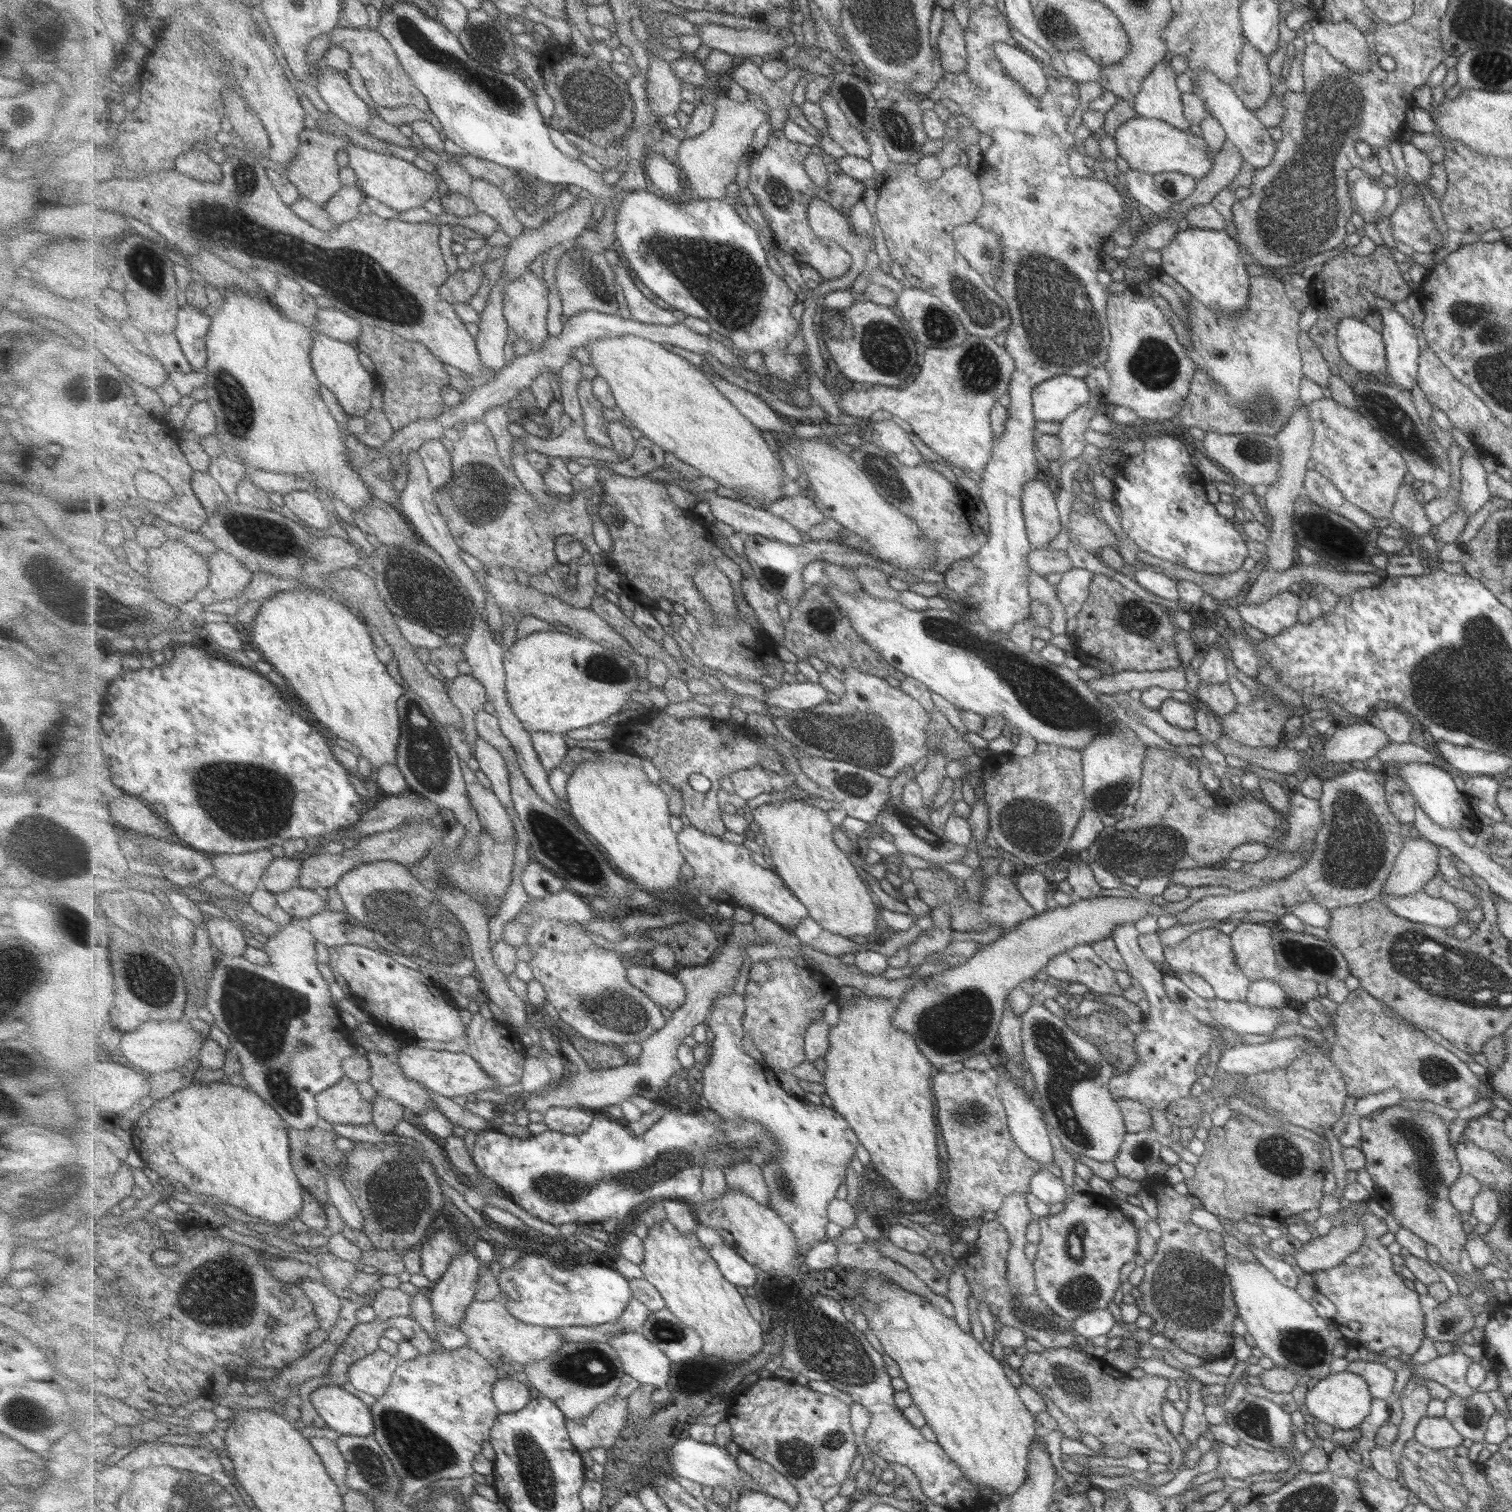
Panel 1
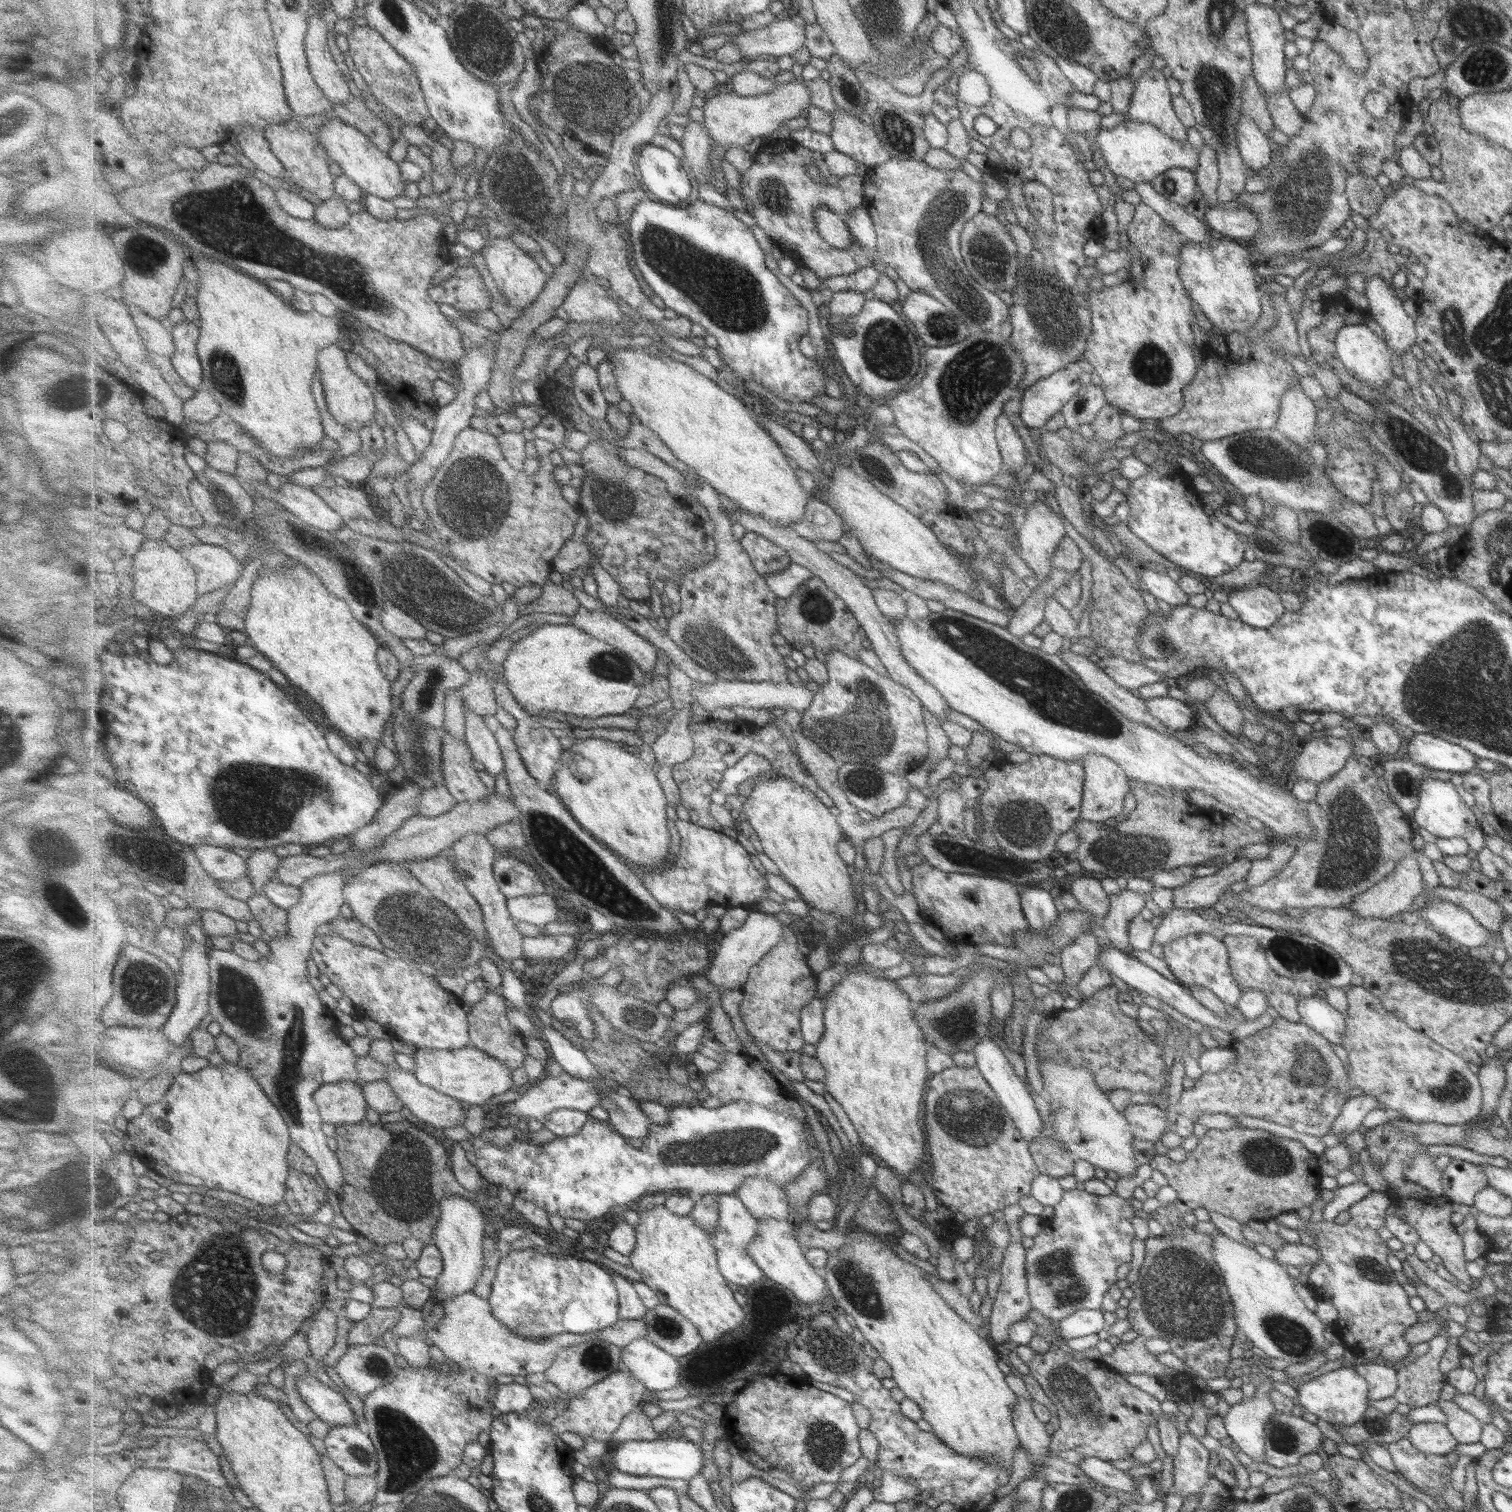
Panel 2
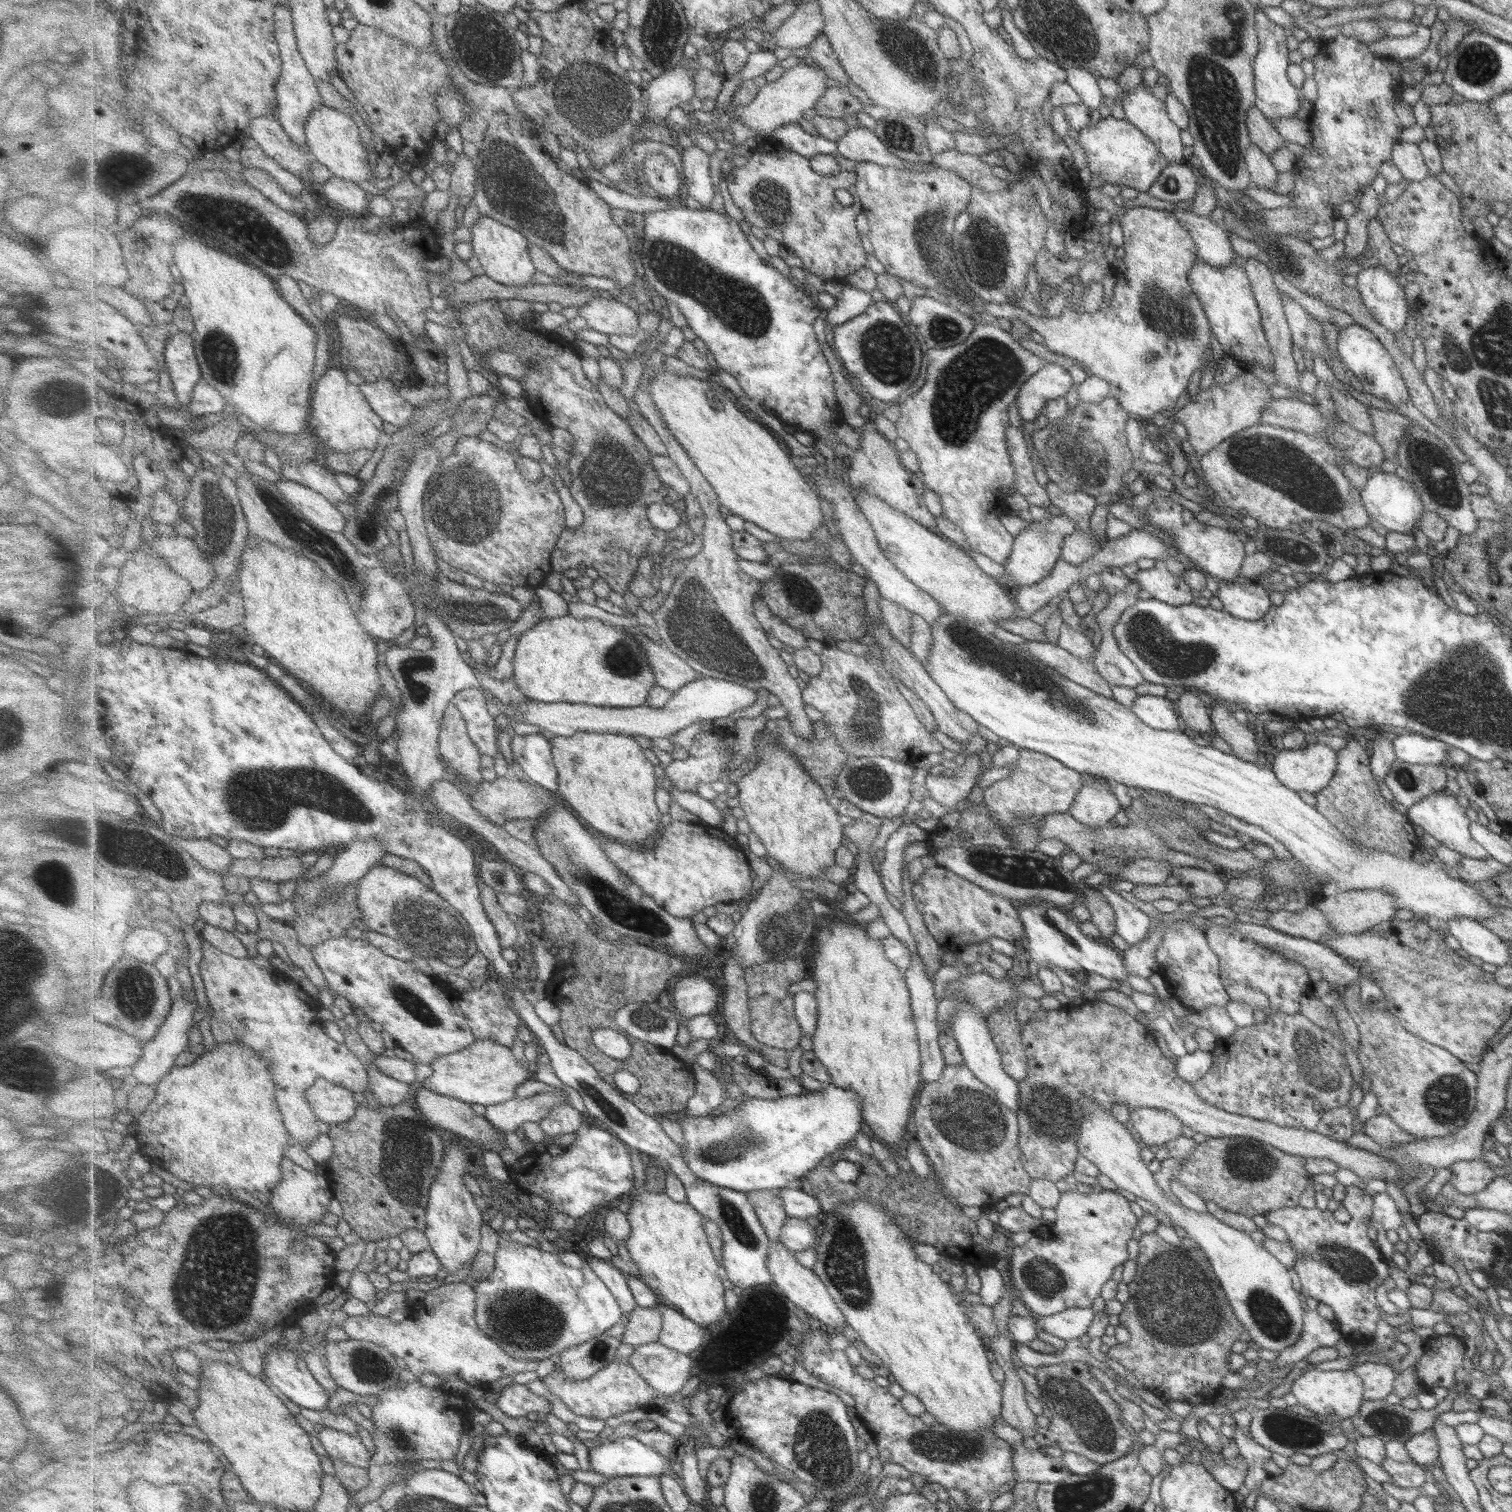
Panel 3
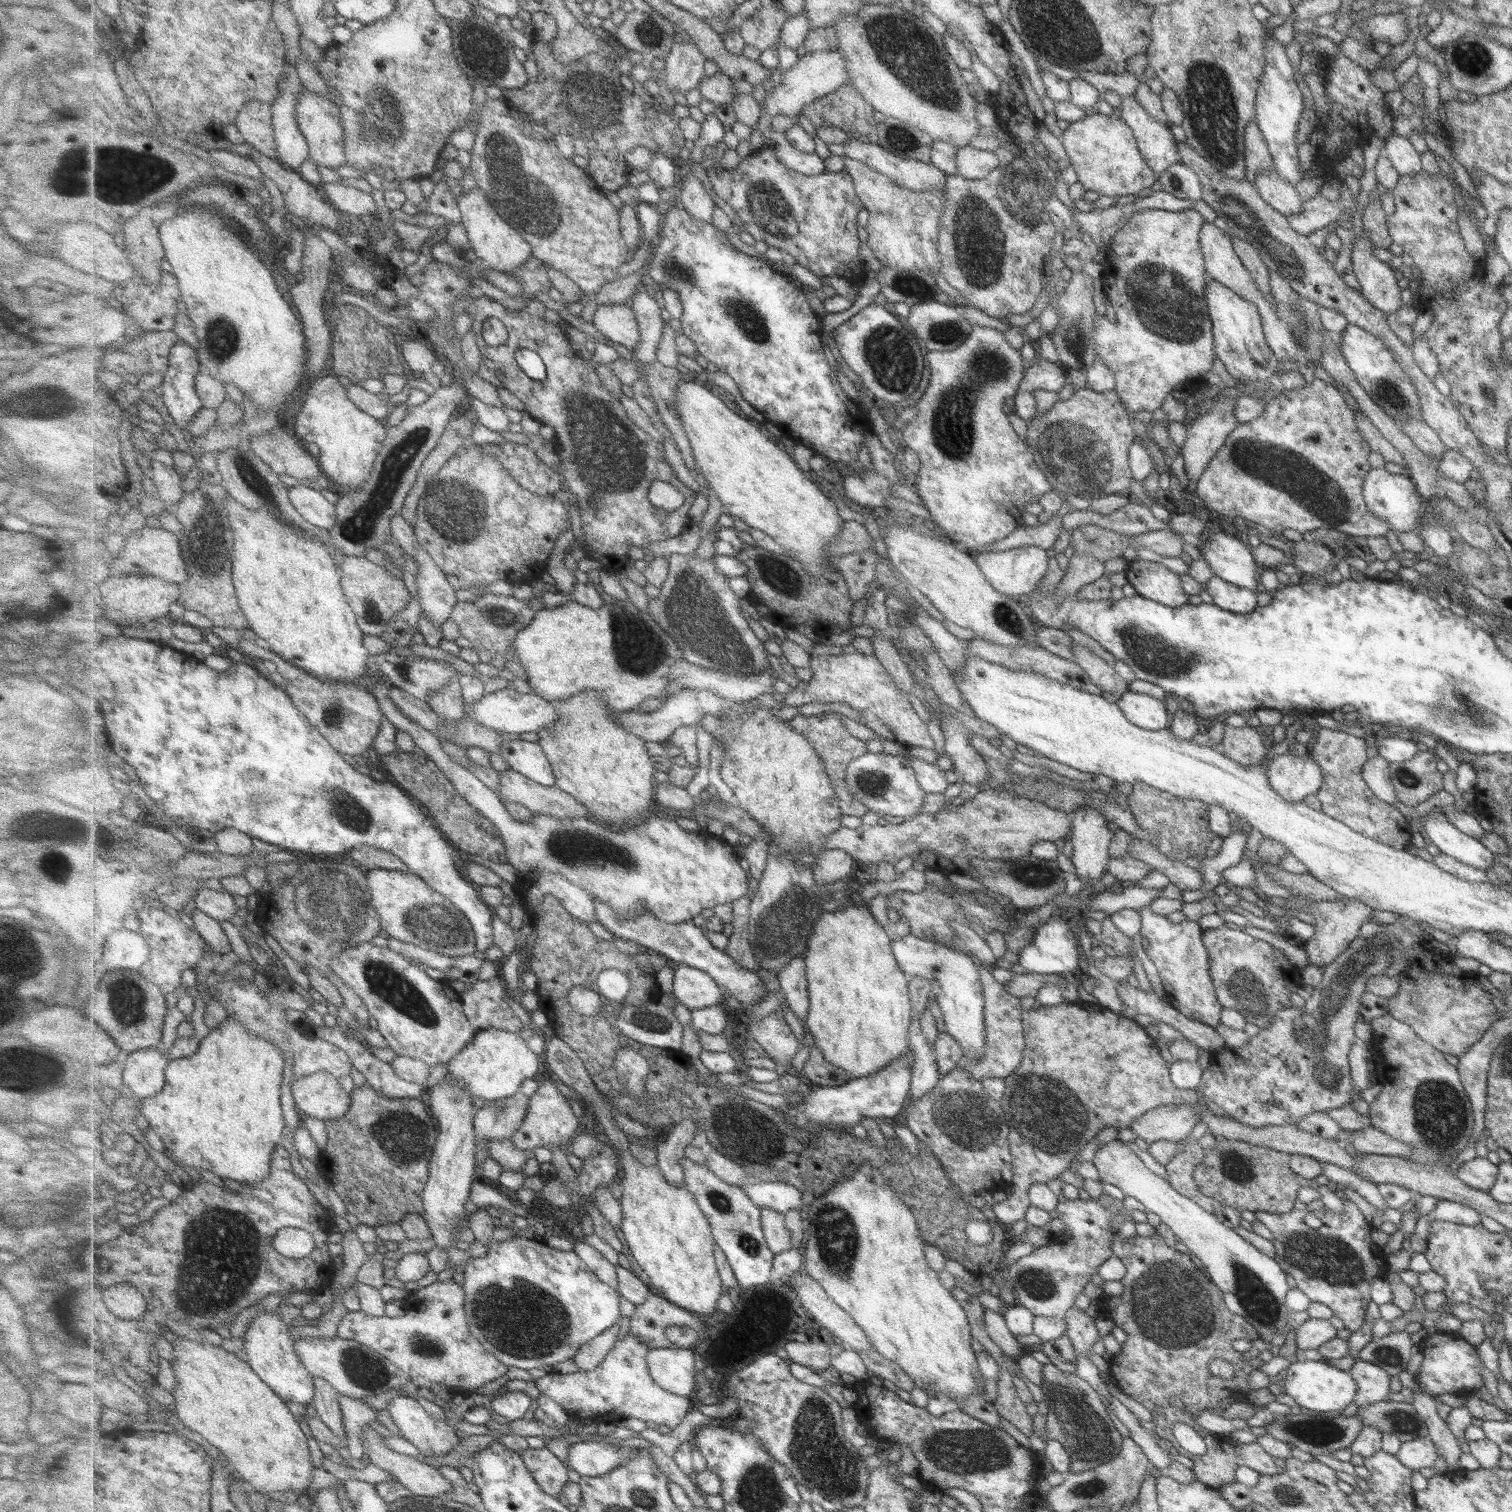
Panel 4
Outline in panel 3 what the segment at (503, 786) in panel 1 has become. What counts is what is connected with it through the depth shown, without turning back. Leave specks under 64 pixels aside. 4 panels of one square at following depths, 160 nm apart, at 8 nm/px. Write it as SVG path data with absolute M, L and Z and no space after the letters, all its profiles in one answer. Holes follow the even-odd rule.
M467 689L455 695L454 703L468 722L468 734L486 755L488 762L499 754L498 721L487 710L487 696L481 689Z

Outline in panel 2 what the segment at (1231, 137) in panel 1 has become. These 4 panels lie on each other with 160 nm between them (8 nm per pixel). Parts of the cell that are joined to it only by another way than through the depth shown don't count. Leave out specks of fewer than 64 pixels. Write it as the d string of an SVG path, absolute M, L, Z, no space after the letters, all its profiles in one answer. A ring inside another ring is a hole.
M1241 114L1234 129L1238 153L1243 164L1254 171L1266 168L1272 155L1270 140L1255 126L1254 122Z

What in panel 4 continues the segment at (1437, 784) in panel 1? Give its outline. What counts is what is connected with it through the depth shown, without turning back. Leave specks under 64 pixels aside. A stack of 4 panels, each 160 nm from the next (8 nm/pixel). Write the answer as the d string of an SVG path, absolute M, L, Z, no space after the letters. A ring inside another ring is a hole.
M1443 813L1425 816L1421 825L1427 840L1437 846L1440 853L1479 870L1486 871L1491 866L1495 855L1492 848L1463 835L1445 820Z

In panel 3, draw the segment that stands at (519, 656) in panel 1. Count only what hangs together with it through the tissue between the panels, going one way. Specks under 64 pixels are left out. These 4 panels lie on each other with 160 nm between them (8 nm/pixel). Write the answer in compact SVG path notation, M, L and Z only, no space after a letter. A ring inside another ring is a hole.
M569 614L542 619L522 633L514 658L514 678L519 691L531 701L546 704L589 704L615 709L646 705L649 694L657 686L656 674L653 673L644 648L628 629L593 618L573 618Z

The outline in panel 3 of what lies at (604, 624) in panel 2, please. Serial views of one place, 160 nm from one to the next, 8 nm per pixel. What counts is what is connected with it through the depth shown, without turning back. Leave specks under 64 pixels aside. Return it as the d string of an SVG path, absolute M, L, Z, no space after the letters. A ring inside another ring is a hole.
M630 627L628 632L640 641L640 645L644 648L644 653L648 656L649 664L656 674L657 685L665 688L667 692L675 693L689 682L699 680L703 677L701 673L697 673L691 665L677 656L674 652L668 649L665 644L653 642L651 638L647 638L641 628Z

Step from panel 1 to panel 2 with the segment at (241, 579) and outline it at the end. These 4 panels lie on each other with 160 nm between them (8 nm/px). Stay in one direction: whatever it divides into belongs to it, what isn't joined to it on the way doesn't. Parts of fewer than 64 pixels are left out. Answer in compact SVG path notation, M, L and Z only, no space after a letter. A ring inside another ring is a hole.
M198 541L195 545L179 551L196 569L200 596L234 585L244 573L240 560L221 546Z

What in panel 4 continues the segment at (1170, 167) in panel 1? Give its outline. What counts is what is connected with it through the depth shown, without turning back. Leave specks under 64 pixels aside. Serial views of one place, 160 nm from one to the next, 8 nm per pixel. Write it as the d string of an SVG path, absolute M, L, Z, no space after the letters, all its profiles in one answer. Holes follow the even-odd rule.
M1091 111L1081 120L1068 123L1059 141L1076 174L1076 182L1085 191L1095 192L1099 197L1137 195L1143 188L1149 188L1158 177L1141 158L1132 132L1115 114L1106 116Z

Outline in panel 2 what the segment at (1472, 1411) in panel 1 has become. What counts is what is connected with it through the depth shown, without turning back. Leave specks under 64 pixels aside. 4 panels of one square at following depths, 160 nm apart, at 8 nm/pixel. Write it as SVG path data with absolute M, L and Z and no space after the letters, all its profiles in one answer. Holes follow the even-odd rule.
M1439 1397L1436 1403L1444 1412L1444 1425L1453 1436L1453 1440L1466 1445L1479 1441L1482 1424L1477 1417L1458 1407L1451 1399L1444 1400Z

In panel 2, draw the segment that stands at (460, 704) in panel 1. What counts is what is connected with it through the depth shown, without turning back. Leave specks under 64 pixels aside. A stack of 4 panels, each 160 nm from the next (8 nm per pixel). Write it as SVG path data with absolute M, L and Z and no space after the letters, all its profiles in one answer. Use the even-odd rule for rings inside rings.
M477 667L469 676L469 686L460 692L463 694L465 709L483 718L495 716L500 709L493 690L492 679L487 677L480 667Z

